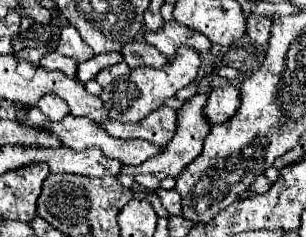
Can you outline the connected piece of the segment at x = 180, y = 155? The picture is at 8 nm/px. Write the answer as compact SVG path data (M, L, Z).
M195 94L193 98L187 100L187 106L181 110L179 114L179 134L173 136L173 140L167 144L167 152L163 152L161 156L155 156L139 166L123 166L121 168L121 174L127 174L127 176L137 176L137 174L157 174L157 172L163 172L167 176L173 176L177 178L181 174L181 170L191 162L195 160L199 154L201 154L201 148L203 148L203 138L209 134L209 128L207 126L207 120L203 118L203 102L207 100L205 94Z

